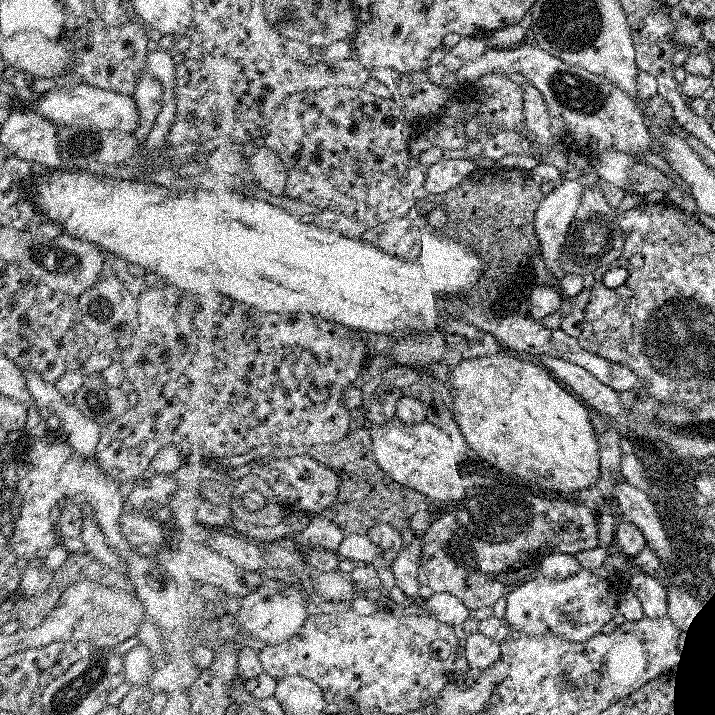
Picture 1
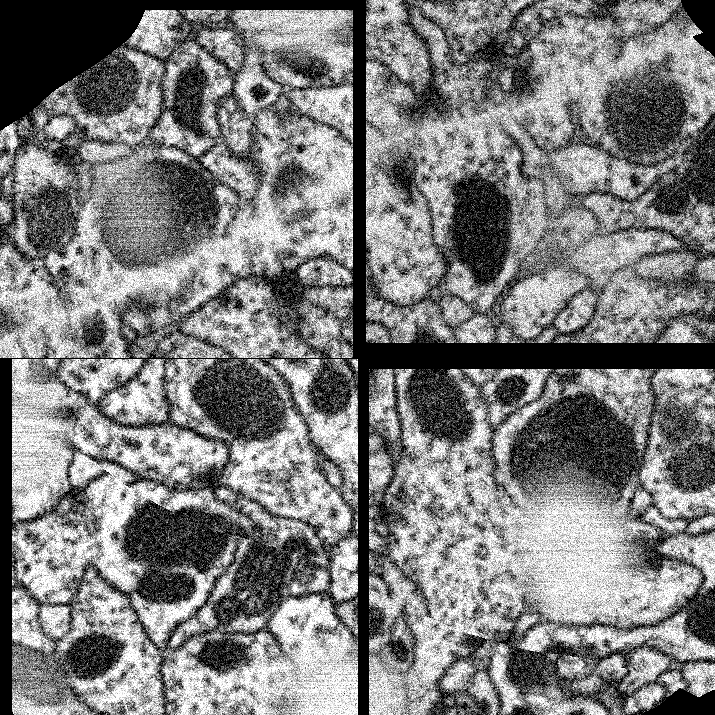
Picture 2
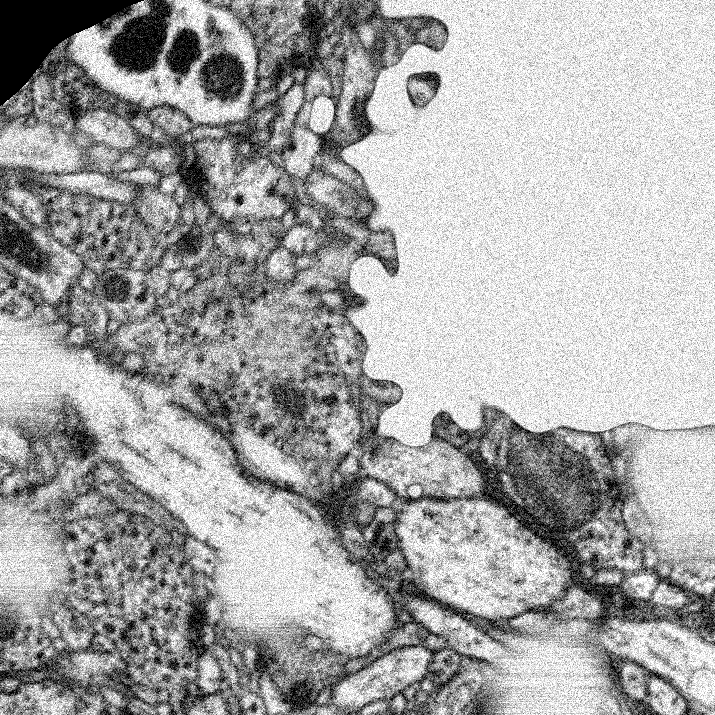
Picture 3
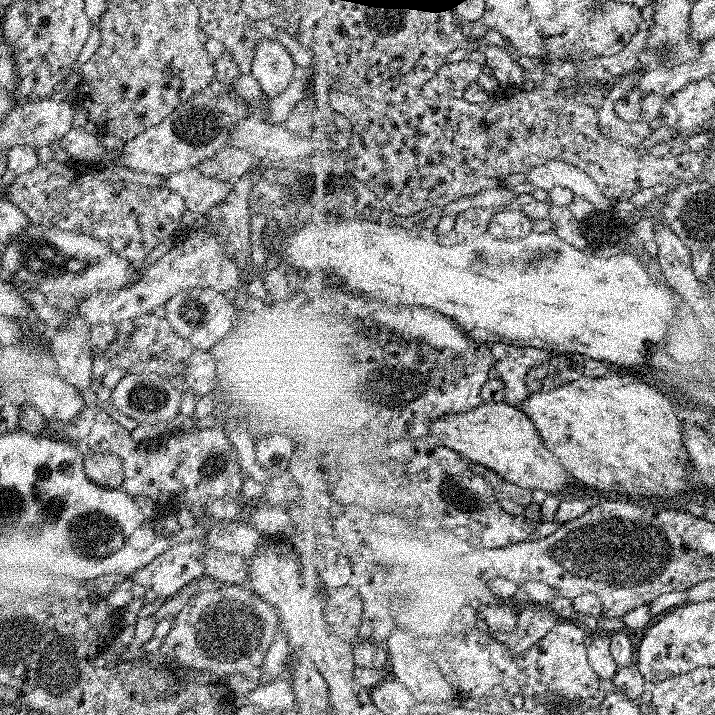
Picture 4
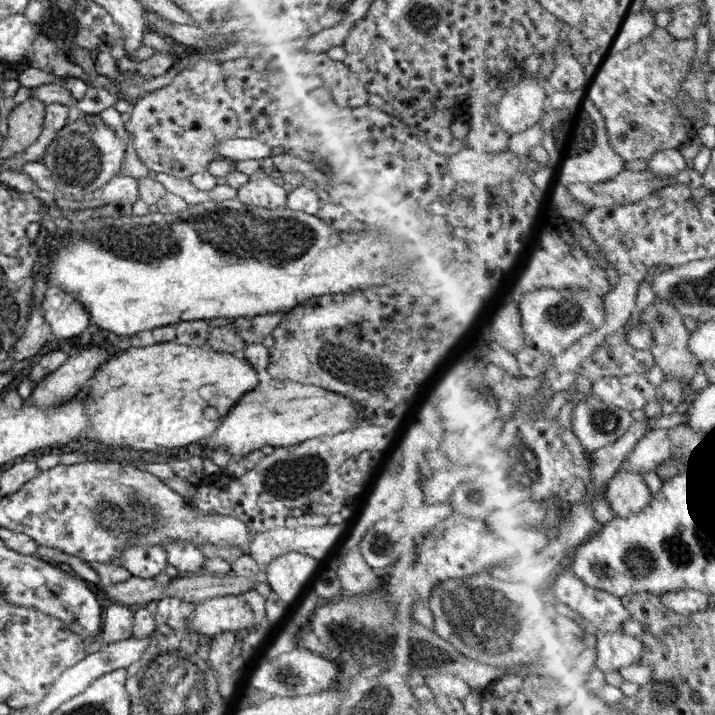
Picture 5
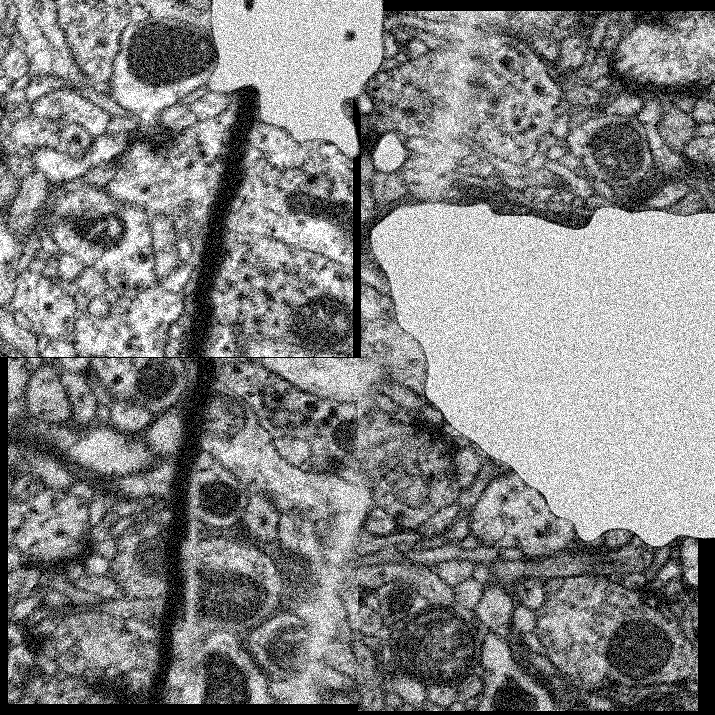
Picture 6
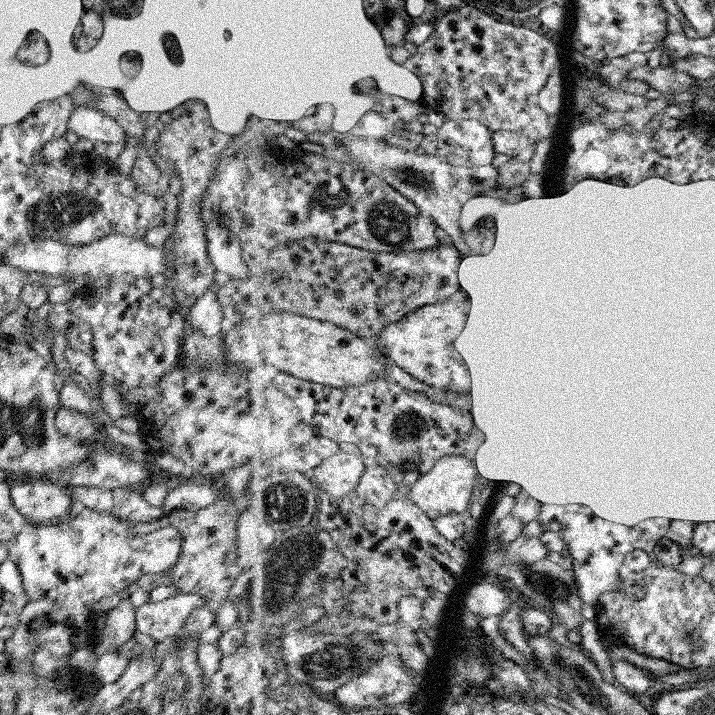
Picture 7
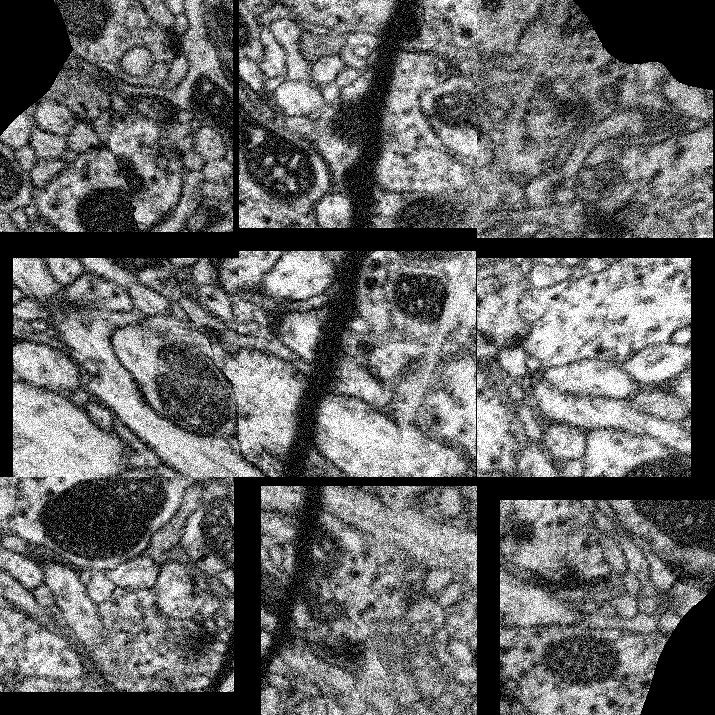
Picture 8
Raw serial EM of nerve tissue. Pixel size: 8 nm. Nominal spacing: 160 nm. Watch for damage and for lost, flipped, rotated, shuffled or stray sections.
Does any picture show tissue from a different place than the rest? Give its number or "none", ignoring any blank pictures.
2

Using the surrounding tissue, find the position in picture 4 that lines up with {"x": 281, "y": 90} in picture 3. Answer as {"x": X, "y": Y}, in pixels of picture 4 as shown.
{"x": 143, "y": 573}

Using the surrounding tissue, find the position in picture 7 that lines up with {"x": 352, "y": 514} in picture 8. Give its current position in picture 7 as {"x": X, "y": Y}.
{"x": 290, "y": 261}

